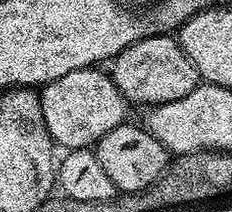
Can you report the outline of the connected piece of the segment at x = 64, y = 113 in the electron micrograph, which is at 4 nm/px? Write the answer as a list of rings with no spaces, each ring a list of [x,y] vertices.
[[[97,67],[75,70],[72,73],[67,73],[64,77],[46,84],[42,88],[40,99],[46,127],[48,127],[54,144],[57,144],[60,148],[66,150],[83,147],[90,148],[103,138],[106,133],[110,132],[111,129],[117,128],[120,123],[124,122],[126,116],[124,113],[127,110],[125,99],[119,93],[118,87],[114,85],[112,76],[101,71],[104,70]]]

